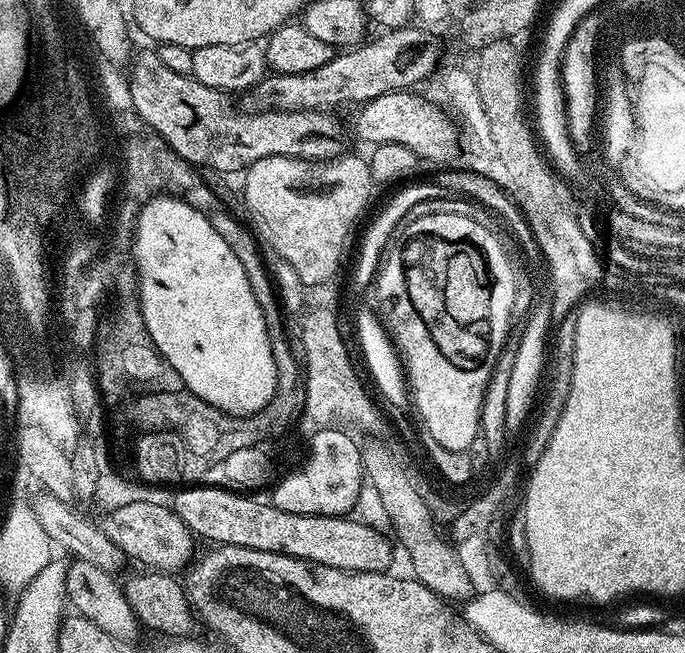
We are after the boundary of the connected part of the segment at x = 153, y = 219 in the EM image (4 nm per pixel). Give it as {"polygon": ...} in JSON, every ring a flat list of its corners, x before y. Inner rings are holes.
{"polygon":[[153,195,140,209,139,215,135,217,131,259,134,261,136,275,139,279,139,300,145,328,157,351,181,375,185,389,198,398,210,402,215,408,230,413,231,416,253,416,256,412,265,411,273,403,272,400,276,393,276,367,274,366,274,354,270,346,264,309,258,299,258,292,252,289,252,284,248,281,251,280,250,273,242,266,242,262,234,254,234,250,230,246,226,246,226,238,222,238,222,234,218,234,218,230,212,224,211,219,175,195]]}

